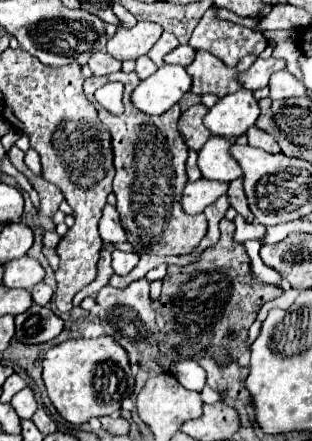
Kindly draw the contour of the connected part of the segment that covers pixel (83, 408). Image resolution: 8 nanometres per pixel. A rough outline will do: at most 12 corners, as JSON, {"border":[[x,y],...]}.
{"border":[[108,337],[70,339],[42,361],[72,425],[118,415],[134,391],[128,355]]}

